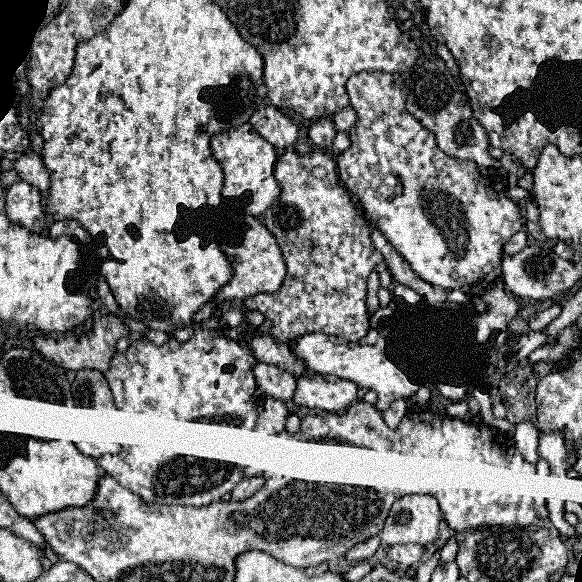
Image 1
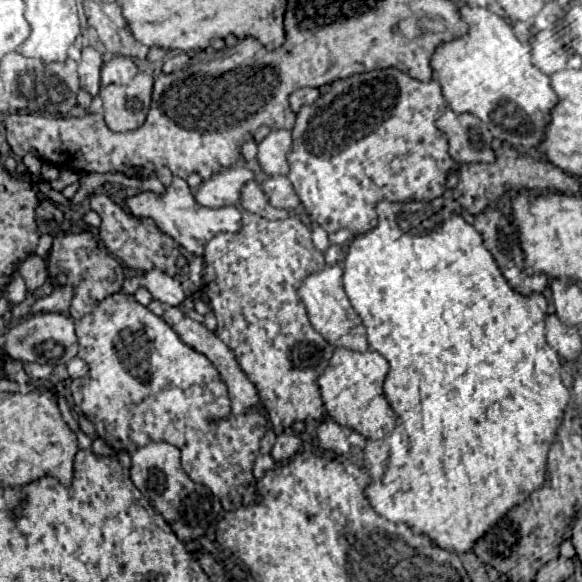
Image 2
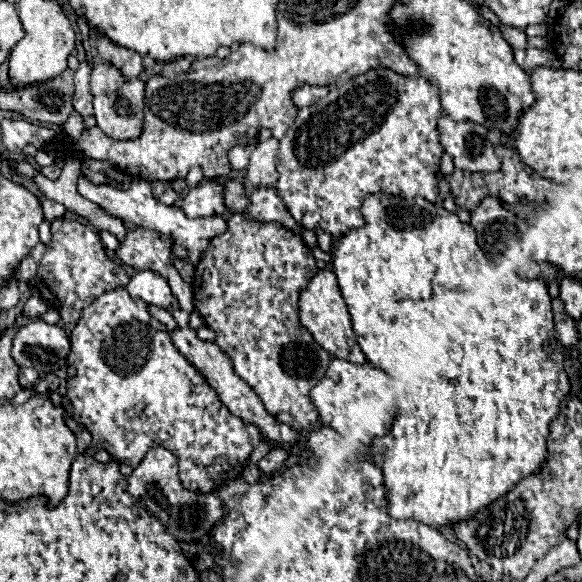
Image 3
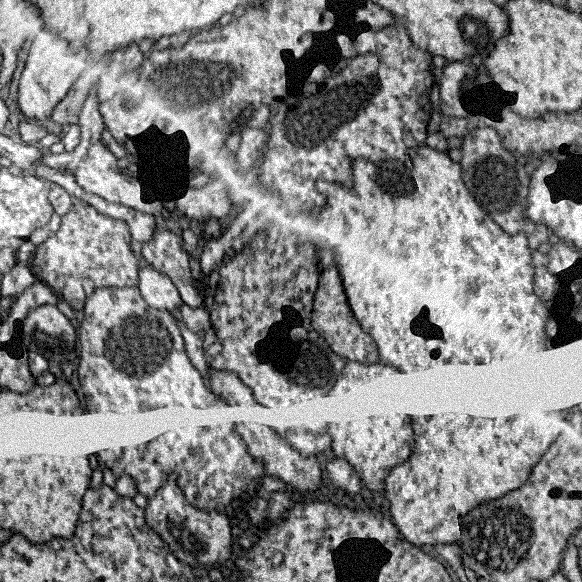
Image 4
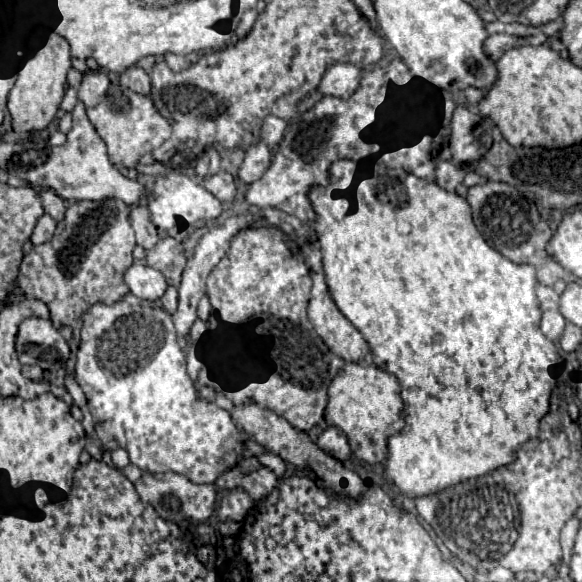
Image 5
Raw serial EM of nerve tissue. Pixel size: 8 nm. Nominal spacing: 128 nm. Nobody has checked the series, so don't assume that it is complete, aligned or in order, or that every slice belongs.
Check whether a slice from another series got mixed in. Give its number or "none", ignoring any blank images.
none

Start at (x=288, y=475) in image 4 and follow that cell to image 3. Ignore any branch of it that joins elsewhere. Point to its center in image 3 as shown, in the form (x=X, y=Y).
(x=236, y=395)

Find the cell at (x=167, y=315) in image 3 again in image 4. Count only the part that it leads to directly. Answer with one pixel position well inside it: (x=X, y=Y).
(x=193, y=344)

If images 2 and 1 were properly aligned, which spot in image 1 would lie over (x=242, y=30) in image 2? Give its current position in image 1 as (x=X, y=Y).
(x=287, y=575)

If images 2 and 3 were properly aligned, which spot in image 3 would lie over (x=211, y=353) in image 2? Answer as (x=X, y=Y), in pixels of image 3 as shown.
(x=207, y=358)

